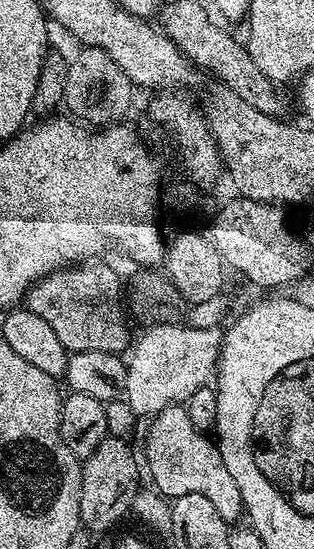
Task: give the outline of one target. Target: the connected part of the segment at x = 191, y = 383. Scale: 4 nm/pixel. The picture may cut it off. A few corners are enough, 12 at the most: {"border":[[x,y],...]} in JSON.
{"border":[[150,326],[127,355],[137,416],[209,385],[219,329]]}

